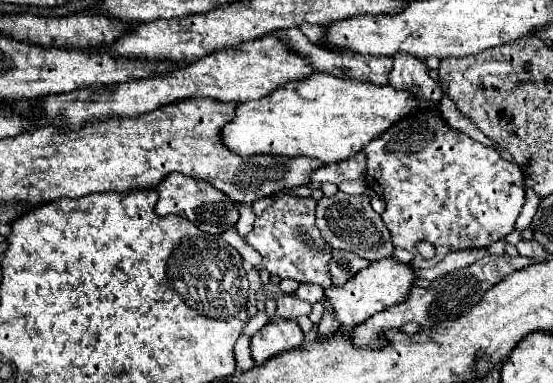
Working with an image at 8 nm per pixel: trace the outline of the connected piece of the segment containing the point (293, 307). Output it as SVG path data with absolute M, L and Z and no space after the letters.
M283 294L277 298L277 316L279 318L299 318L303 314L309 314L311 312L311 304L299 300L297 296L293 294Z

